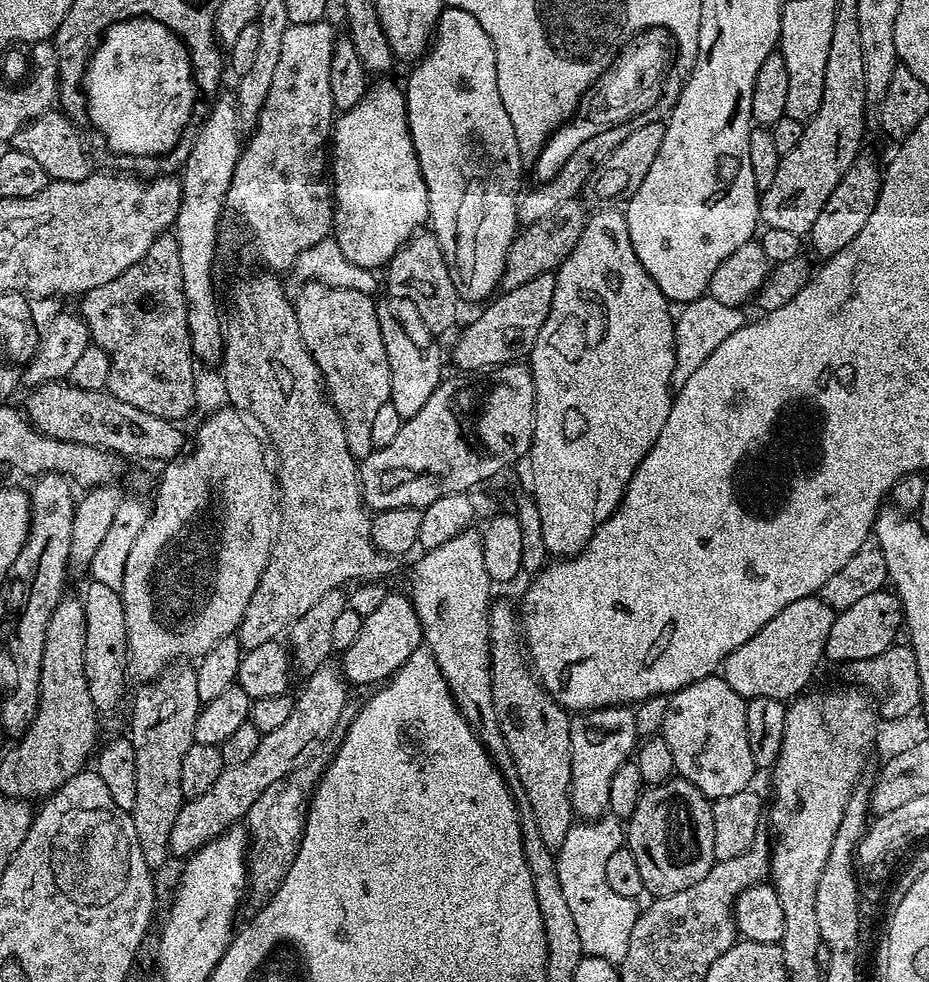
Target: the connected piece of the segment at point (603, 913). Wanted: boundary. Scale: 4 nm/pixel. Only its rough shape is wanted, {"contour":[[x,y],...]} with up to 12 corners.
{"contour":[[573,823],[558,883],[585,953],[617,966],[638,904],[606,883],[625,825]]}

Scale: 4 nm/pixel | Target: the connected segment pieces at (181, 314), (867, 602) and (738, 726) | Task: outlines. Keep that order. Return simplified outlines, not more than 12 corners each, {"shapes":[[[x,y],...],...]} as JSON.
{"shapes":[[[159,236],[79,297],[107,391],[163,420],[196,404],[182,261]],[[895,591],[836,612],[824,655],[841,666],[874,658],[905,627]],[[713,674],[668,696],[679,779],[714,801],[758,772],[748,701]]]}

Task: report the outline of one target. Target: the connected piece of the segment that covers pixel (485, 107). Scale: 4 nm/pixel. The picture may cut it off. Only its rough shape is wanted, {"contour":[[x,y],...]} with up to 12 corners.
{"contour":[[445,7],[406,83],[457,297],[500,288],[522,169],[494,42]]}

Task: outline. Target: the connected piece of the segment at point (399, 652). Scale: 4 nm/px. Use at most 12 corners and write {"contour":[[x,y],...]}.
{"contour":[[389,591],[342,653],[349,685],[387,681],[422,643],[411,599]]}

